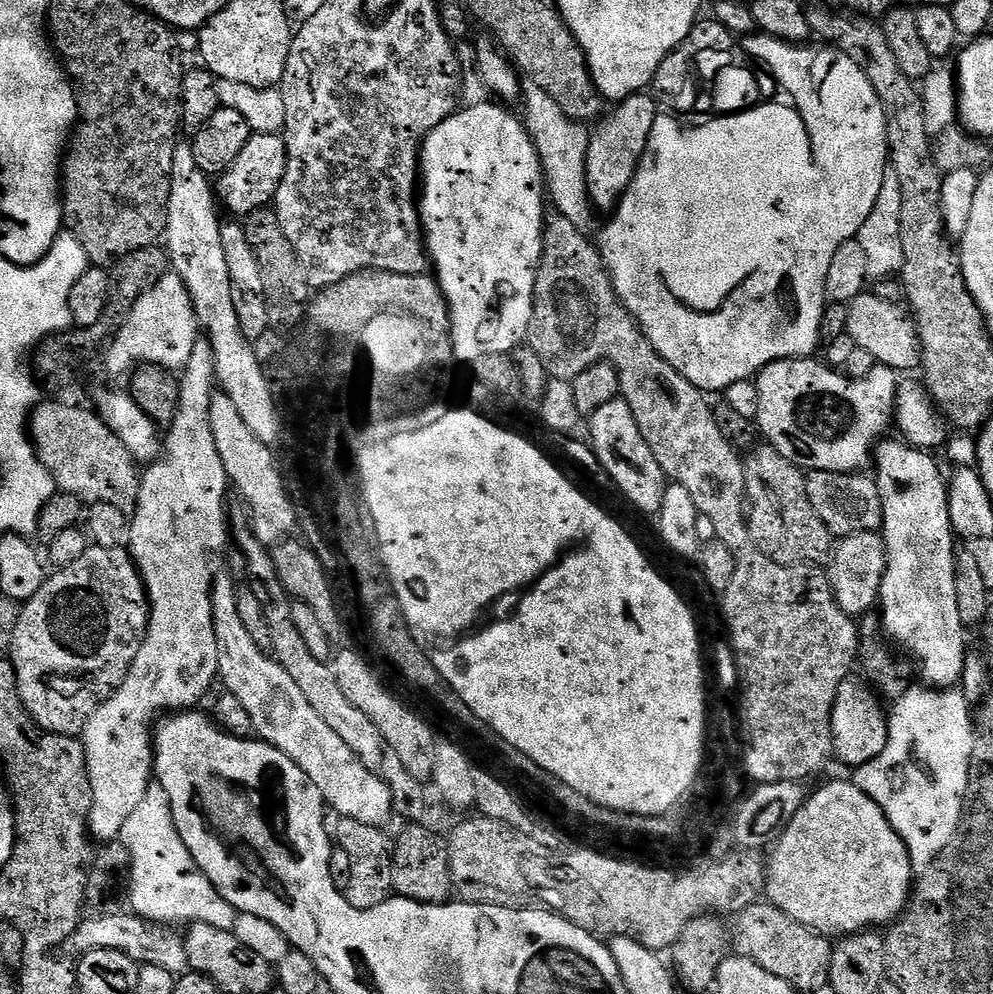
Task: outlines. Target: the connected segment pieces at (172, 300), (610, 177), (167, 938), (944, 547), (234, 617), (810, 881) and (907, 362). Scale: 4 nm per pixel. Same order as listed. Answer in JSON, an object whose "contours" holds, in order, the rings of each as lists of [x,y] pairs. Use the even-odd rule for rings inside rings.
{"contours":[[[[165,274],[154,287],[147,288],[142,293],[127,312],[124,325],[117,332],[115,329],[107,345],[108,353],[107,348],[103,353],[105,370],[112,376],[127,377],[141,364],[160,364],[169,370],[183,369],[198,343],[196,311],[183,278],[175,274]]],[[[646,92],[628,96],[613,108],[615,109],[605,113],[591,129],[587,146],[588,196],[593,205],[601,211],[608,208],[606,211],[609,211],[619,203],[625,189],[633,180],[641,156],[645,152],[646,142],[649,141],[650,130],[660,115],[657,99]]],[[[121,910],[113,916],[89,915],[81,919],[72,935],[70,948],[73,948],[76,954],[90,950],[122,950],[126,958],[134,958],[134,962],[138,965],[158,966],[162,970],[170,970],[170,974],[180,976],[183,972],[189,971],[188,959],[181,935],[174,932],[177,931],[163,924],[157,924],[155,920],[146,920],[142,916]]],[[[881,439],[874,452],[874,469],[876,468],[874,479],[882,498],[884,515],[882,535],[888,551],[888,565],[880,587],[878,612],[882,617],[883,631],[889,632],[893,642],[901,644],[909,652],[907,655],[920,663],[920,672],[924,675],[923,683],[943,690],[955,685],[961,679],[966,657],[966,649],[964,650],[966,627],[958,614],[955,589],[958,565],[958,553],[956,554],[955,548],[958,537],[953,532],[950,522],[948,485],[946,476],[940,473],[940,468],[930,453],[892,439]]],[[[217,571],[212,582],[212,617],[214,618],[214,638],[218,642],[218,666],[220,667],[219,683],[223,685],[227,692],[234,694],[234,698],[242,701],[242,706],[246,706],[250,718],[254,718],[256,727],[255,735],[263,740],[265,744],[272,744],[282,754],[286,754],[296,765],[301,768],[318,786],[320,793],[324,795],[325,805],[332,808],[341,817],[358,822],[366,822],[377,826],[387,825],[388,819],[393,819],[392,799],[390,790],[386,782],[382,782],[362,762],[356,759],[356,755],[318,718],[318,713],[306,702],[302,695],[302,690],[298,690],[297,684],[282,670],[282,666],[269,653],[264,652],[258,646],[254,646],[254,638],[246,634],[246,626],[242,626],[242,618],[238,615],[238,598],[236,597],[238,584],[235,584],[226,573]]],[[[851,779],[832,780],[813,791],[775,841],[771,852],[772,860],[770,856],[766,864],[767,899],[790,918],[829,938],[843,938],[880,926],[876,924],[891,925],[900,919],[912,895],[914,869],[902,838],[886,818],[882,806],[862,794]]],[[[861,294],[847,301],[847,306],[847,332],[850,338],[854,338],[857,348],[874,354],[877,364],[885,364],[900,374],[908,374],[911,368],[921,367],[920,335],[916,332],[916,321],[901,305],[883,301],[873,294]]]]}

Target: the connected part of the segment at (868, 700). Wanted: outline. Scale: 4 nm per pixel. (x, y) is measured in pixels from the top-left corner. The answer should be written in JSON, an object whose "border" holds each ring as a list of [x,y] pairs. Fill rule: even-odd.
{"border":[[[847,676],[842,686],[838,686],[838,698],[832,711],[832,750],[835,759],[849,764],[852,770],[878,758],[878,754],[886,750],[888,741],[888,716],[886,708],[880,705],[881,697],[867,683],[864,685],[858,676]]]}

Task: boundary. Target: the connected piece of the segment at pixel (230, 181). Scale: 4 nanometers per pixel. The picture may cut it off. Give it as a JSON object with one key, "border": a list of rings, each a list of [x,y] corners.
{"border":[[[255,133],[242,146],[242,154],[229,167],[227,172],[218,180],[218,200],[233,212],[233,217],[243,218],[248,213],[267,208],[276,199],[276,191],[286,174],[286,146],[283,135]]]}

